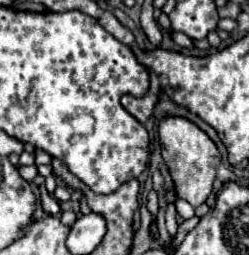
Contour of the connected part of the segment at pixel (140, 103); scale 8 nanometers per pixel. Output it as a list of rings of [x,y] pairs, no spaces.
[[[152,79],[150,89],[148,89],[142,97],[124,95],[124,97],[122,97],[124,109],[126,109],[132,117],[136,117],[140,123],[146,123],[146,119],[152,115],[152,107],[154,107],[154,103],[156,103],[156,95],[158,95],[160,85],[166,85],[166,81],[162,81],[162,79]]]

